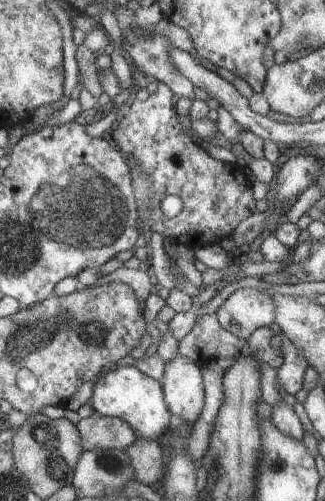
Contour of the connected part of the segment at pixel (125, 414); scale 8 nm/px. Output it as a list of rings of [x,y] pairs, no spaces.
[[[134,365],[109,368],[94,383],[90,401],[96,414],[127,422],[139,437],[163,441],[174,419],[166,400],[163,400],[165,390],[161,390],[162,384],[139,371]]]

